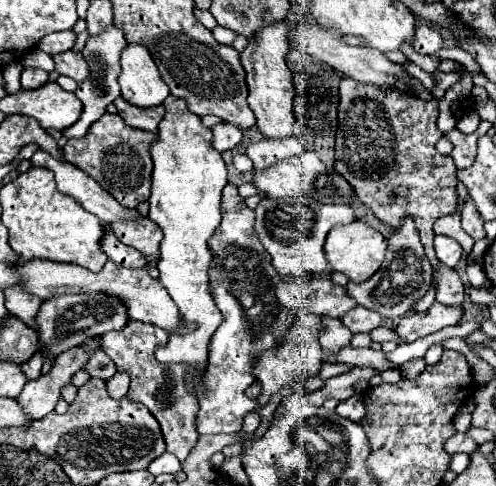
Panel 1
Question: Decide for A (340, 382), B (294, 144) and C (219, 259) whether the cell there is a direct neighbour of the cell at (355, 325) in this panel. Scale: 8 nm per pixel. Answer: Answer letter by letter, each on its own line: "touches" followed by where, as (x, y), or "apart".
A: apart
B: apart
C: touches (348, 311)

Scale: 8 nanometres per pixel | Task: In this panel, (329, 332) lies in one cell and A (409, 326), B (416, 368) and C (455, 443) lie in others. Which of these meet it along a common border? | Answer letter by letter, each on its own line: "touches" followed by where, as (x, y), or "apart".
A: apart
B: apart
C: apart

